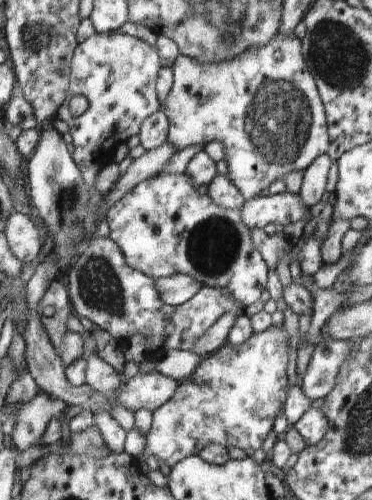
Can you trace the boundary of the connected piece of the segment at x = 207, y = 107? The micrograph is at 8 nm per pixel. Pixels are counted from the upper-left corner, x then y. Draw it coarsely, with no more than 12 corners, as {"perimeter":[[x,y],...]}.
{"perimeter":[[295,35],[179,55],[167,143],[223,143],[245,203],[329,149]]}

